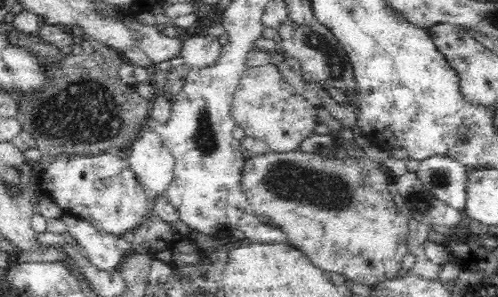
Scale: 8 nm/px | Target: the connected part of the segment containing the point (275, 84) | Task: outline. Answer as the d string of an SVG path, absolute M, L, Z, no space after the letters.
M269 63L267 65L255 66L255 67L247 67L246 70L243 72L239 82L237 84L237 88L235 89L233 103L232 103L232 115L235 121L236 126L240 126L243 128L245 132L245 136L249 136L251 138L255 138L257 140L262 141L265 143L266 150L273 151L275 153L282 153L282 152L291 152L300 150L300 144L307 138L309 135L313 134L315 130L315 126L317 126L317 110L313 107L301 94L296 92L296 89L292 84L289 84L289 81L285 80L285 77L280 73L280 69L278 65L273 63Z

